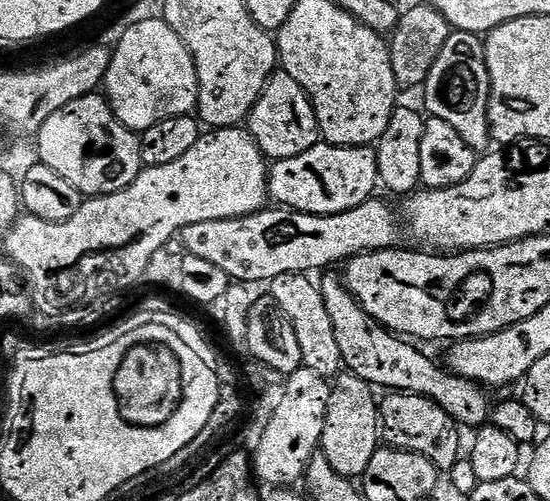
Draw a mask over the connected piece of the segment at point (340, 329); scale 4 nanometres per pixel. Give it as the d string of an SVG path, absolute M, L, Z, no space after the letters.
M340 276L320 278L319 288L323 301L327 303L327 313L331 315L335 335L339 339L341 360L346 370L381 391L417 393L421 397L430 397L462 427L481 427L490 420L489 397L485 394L488 392L482 386L448 368L440 369L423 350L413 346L416 344L412 340L402 339L380 325L357 302L357 298Z

